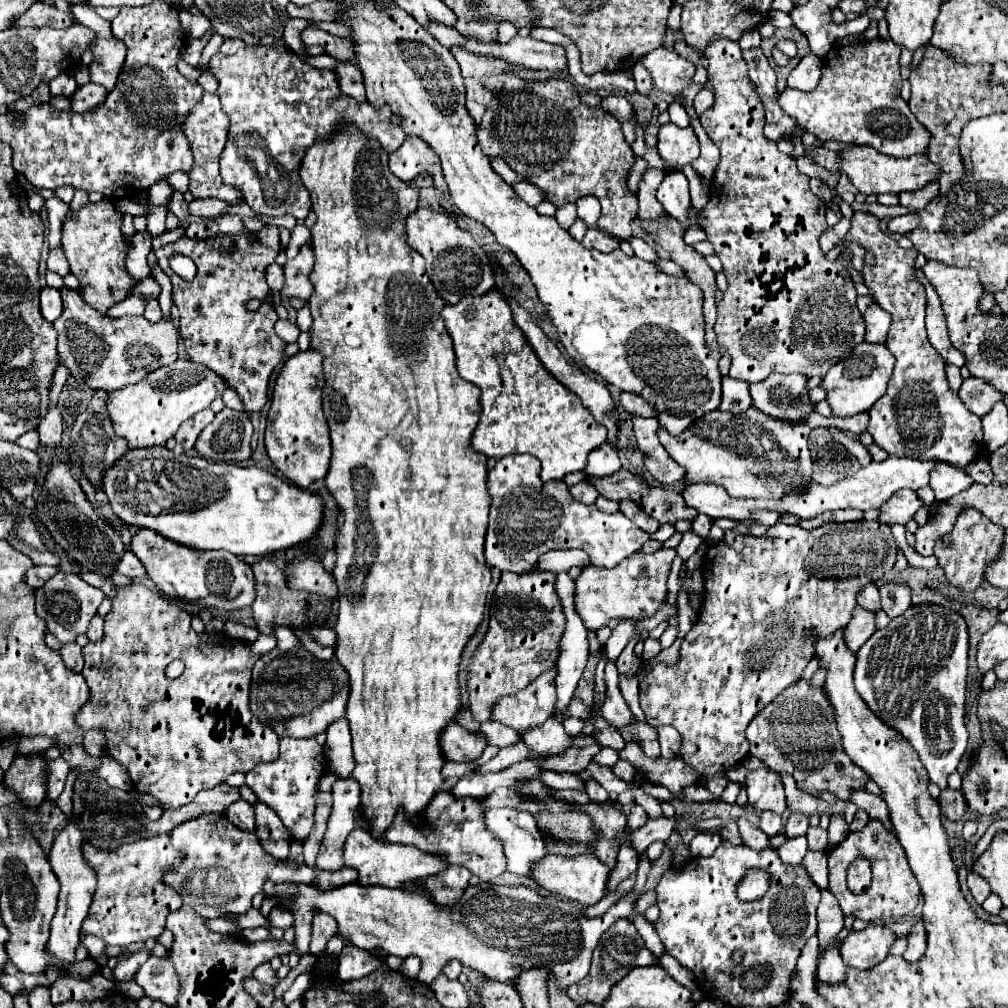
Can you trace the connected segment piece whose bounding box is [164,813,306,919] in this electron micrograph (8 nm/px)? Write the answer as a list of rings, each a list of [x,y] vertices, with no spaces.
[[[208,813],[202,815],[198,819],[186,821],[182,825],[178,825],[176,829],[170,831],[170,841],[172,845],[184,855],[184,861],[180,863],[180,867],[176,871],[168,871],[164,873],[164,883],[174,889],[184,905],[194,907],[194,911],[206,919],[214,919],[214,917],[222,917],[224,913],[246,913],[252,907],[252,897],[262,891],[264,883],[270,879],[272,883],[304,883],[302,881],[302,871],[306,869],[304,865],[296,865],[296,863],[268,863],[264,859],[260,859],[260,863],[256,861],[256,851],[258,851],[258,837],[254,833],[242,831],[236,825],[232,825],[226,815],[218,815],[218,813]]]

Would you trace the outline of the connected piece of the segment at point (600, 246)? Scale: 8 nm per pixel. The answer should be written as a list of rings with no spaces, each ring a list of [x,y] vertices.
[[[589,228],[581,240],[582,245],[586,245],[586,248],[598,249],[598,251],[604,251],[604,253],[612,253],[614,249],[620,247],[620,241],[614,239],[614,237],[608,237],[604,235],[602,231],[594,228]]]

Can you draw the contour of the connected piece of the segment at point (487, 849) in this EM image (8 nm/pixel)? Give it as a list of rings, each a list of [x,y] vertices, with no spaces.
[[[440,791],[434,795],[434,799],[420,811],[420,817],[424,821],[424,827],[430,833],[422,833],[402,809],[394,815],[392,825],[378,837],[388,843],[402,843],[402,845],[416,845],[418,849],[426,853],[434,853],[444,857],[450,865],[462,865],[466,867],[472,875],[480,877],[482,881],[492,881],[498,875],[506,871],[506,859],[502,853],[502,843],[494,839],[494,835],[486,833],[482,827],[482,811],[480,811],[480,799],[464,797],[456,799],[448,791]]]

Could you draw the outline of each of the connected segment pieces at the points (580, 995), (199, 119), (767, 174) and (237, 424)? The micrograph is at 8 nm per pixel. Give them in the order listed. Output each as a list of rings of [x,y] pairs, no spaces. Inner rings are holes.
[[[616,919],[616,923],[610,927],[610,931],[602,933],[602,939],[592,953],[592,965],[590,965],[588,975],[584,979],[580,979],[576,985],[570,985],[568,995],[570,995],[570,999],[574,999],[580,1005],[582,1003],[602,1005],[614,983],[624,979],[634,967],[638,967],[638,965],[646,967],[646,965],[654,965],[654,963],[656,963],[656,957],[646,949],[644,939],[636,931],[634,923],[630,919]]]
[[[204,93],[202,101],[194,107],[194,111],[190,111],[186,115],[186,119],[182,123],[182,133],[186,135],[186,139],[190,143],[190,151],[194,155],[194,163],[192,163],[192,169],[188,173],[190,193],[196,199],[198,197],[200,199],[212,197],[212,199],[222,199],[226,203],[244,201],[240,191],[222,183],[222,177],[220,177],[220,171],[218,171],[218,159],[220,159],[220,153],[222,153],[222,149],[226,145],[226,139],[228,139],[228,117],[222,111],[222,105],[220,105],[220,99],[218,99],[216,93]]]
[[[714,39],[704,55],[710,63],[708,81],[714,87],[714,105],[700,115],[700,123],[720,149],[722,159],[710,183],[710,201],[700,211],[700,227],[714,245],[714,253],[722,261],[722,271],[728,279],[728,289],[718,303],[714,331],[718,343],[724,345],[732,357],[730,377],[758,383],[770,373],[826,375],[832,365],[846,359],[846,355],[864,339],[864,319],[856,309],[858,295],[854,281],[846,271],[846,265],[836,259],[830,261],[818,243],[820,235],[828,229],[826,205],[810,191],[810,179],[798,173],[796,161],[790,155],[780,153],[776,143],[764,137],[764,107],[758,95],[750,91],[746,61],[742,59],[738,43]],[[798,307],[806,307],[806,311],[802,311],[800,323],[794,323]]]
[[[226,407],[216,413],[214,421],[200,433],[196,451],[210,461],[240,463],[250,459],[250,439],[252,423],[248,413]]]

